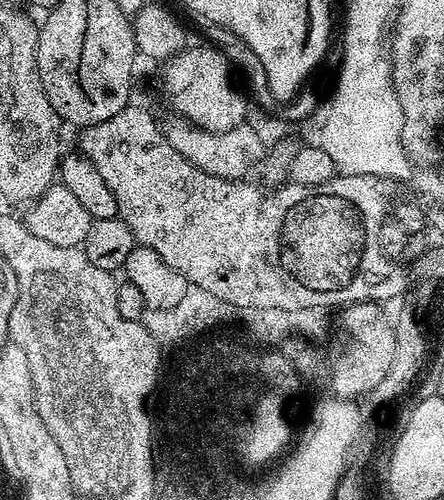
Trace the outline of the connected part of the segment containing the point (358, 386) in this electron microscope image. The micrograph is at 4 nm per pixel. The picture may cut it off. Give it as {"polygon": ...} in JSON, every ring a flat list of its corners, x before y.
{"polygon":[[354,302,335,315,332,340,332,391,335,397,345,399,348,394,359,393,376,385,388,370,392,356,392,334,388,333,387,320,378,302]]}

